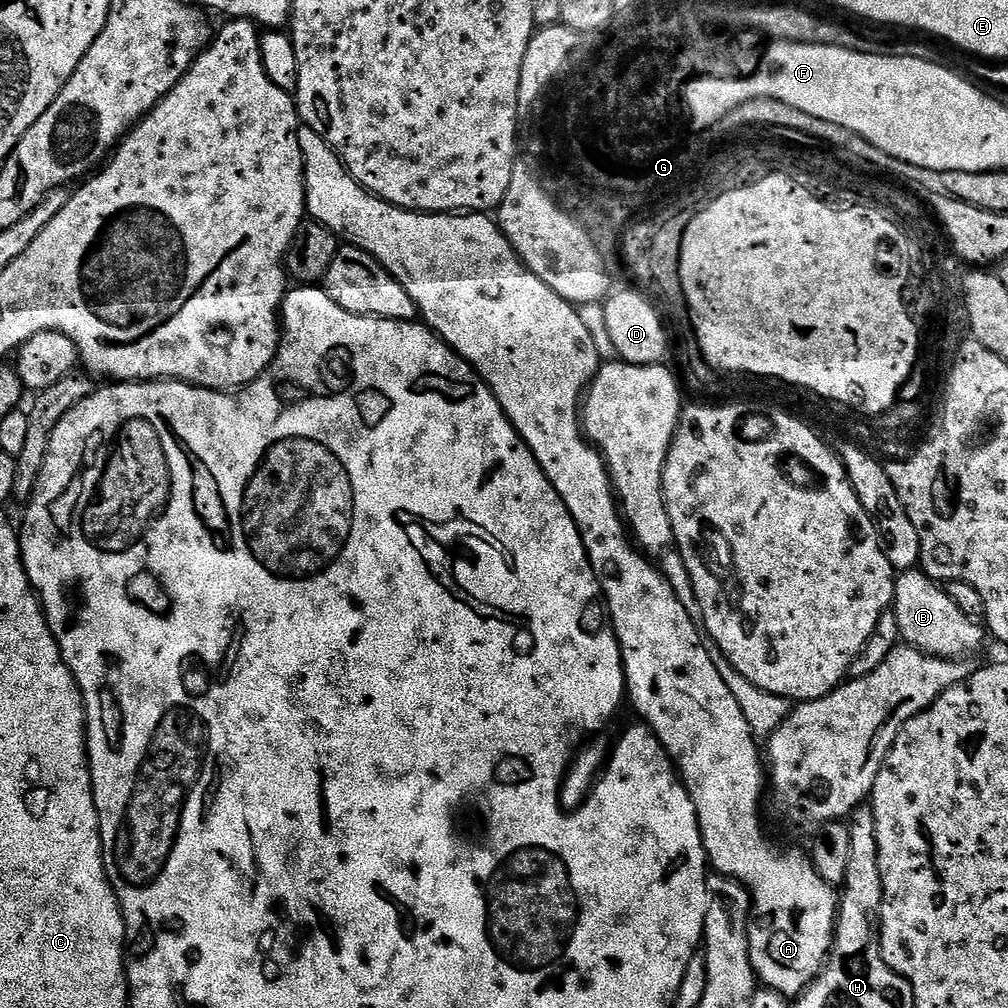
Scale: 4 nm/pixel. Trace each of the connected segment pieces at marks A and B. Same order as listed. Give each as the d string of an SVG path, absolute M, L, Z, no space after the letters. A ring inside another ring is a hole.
M307 126L301 127L298 132L298 142L300 143L302 158L304 159L304 189L306 190L304 203L307 215L322 226L329 228L344 244L353 244L355 248L366 250L371 256L378 258L380 265L400 283L402 290L406 290L406 294L410 294L410 298L414 298L414 306L416 307L419 319L427 324L440 339L445 340L482 377L484 385L494 394L498 406L502 406L502 410L506 414L506 418L514 426L514 430L523 438L528 449L534 454L538 466L542 466L546 478L554 486L554 490L558 490L558 498L562 498L566 510L570 510L570 518L574 518L574 522L580 531L580 536L584 540L584 549L588 555L588 561L600 583L602 599L608 609L612 628L616 631L616 641L620 644L624 661L624 683L626 685L627 699L630 701L630 704L632 700L633 710L640 715L637 717L647 724L648 729L662 742L662 746L668 751L668 756L672 759L672 763L676 765L676 771L679 772L681 780L684 781L686 790L694 802L694 810L698 814L698 826L702 834L704 853L708 856L709 865L719 875L731 876L733 880L737 880L739 884L744 885L748 890L749 896L752 897L752 911L748 921L748 949L750 950L750 962L756 971L757 981L763 987L773 988L778 994L783 996L789 998L801 996L815 982L820 972L823 971L825 964L828 963L828 955L832 952L832 943L836 937L837 928L838 892L833 885L826 883L821 878L818 870L814 870L811 855L807 851L799 852L796 848L783 848L782 845L775 844L764 833L764 828L760 825L760 795L763 792L765 795L766 792L766 764L762 759L761 745L760 748L756 745L759 744L757 737L753 736L750 726L742 714L742 709L738 707L734 694L730 694L726 682L722 682L722 674L718 674L718 666L714 666L712 652L706 643L705 637L702 635L701 629L698 627L697 621L686 610L686 606L682 606L682 602L678 602L670 582L661 574L659 567L645 553L637 550L634 547L633 541L629 539L630 532L624 523L624 517L616 499L612 478L608 474L608 465L605 464L603 456L600 455L599 448L589 443L582 435L582 401L592 381L595 380L597 372L600 371L602 361L589 331L582 326L582 320L577 309L558 294L554 294L554 290L550 290L550 286L546 286L546 282L542 282L542 278L538 278L522 263L520 257L516 255L516 251L510 246L508 239L504 237L503 232L500 230L500 225L495 219L489 218L484 214L425 214L422 212L409 212L407 208L399 208L393 204L387 204L386 201L379 200L377 196L373 196L371 192L365 190L348 173L343 162L336 156L335 150L314 129Z
M913 570L910 572L901 572L896 576L896 598L894 601L894 611L898 618L898 630L900 639L905 645L911 646L925 652L928 656L942 656L945 660L955 660L957 658L968 658L984 644L986 632L977 621L966 618L954 602L944 593L943 587L937 581L931 580L923 570Z

